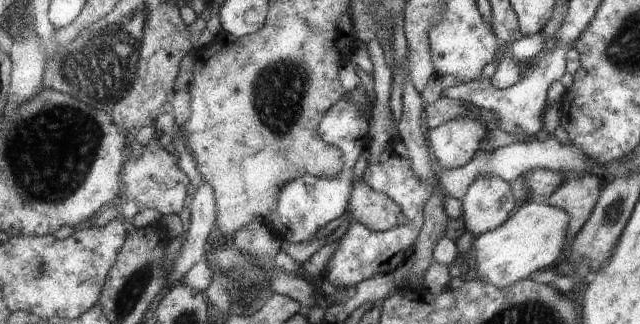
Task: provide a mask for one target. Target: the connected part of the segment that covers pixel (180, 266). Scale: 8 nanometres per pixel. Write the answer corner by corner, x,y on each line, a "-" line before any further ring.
204,180
197,186
198,192
190,198
190,216
191,225
187,230
186,235
183,237
183,247
175,260
175,264
171,268
169,278
169,288
176,284
183,284
186,279
186,274
199,264
201,261
206,261
206,245
212,244
209,242
210,232
216,227
216,200
214,188
210,182

